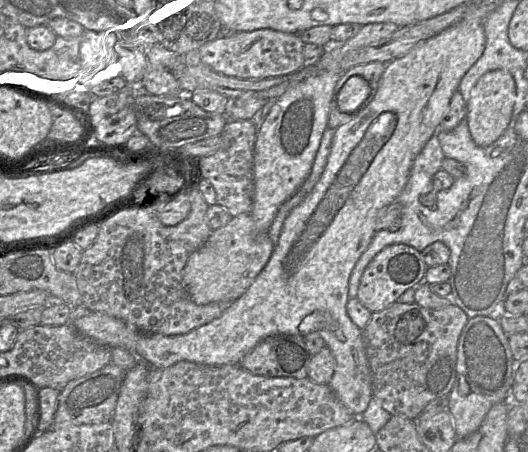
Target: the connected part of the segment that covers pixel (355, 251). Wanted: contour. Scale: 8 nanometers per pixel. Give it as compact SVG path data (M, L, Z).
M463 19L460 22L448 27L441 31L437 35L419 42L414 48L408 51L405 55L398 57L386 64L385 70L378 83L377 90L371 99L365 106L363 106L356 115L348 122L340 125L334 133L331 150L328 156L327 164L325 169L311 191L305 199L295 208L291 210L286 219L284 220L281 233L277 244L274 246L273 252L264 266L262 271L257 275L253 283L249 288L237 298L218 318L204 324L186 334L166 336L162 334L149 334L139 331L133 326L130 326L125 321L110 316L102 312L88 312L71 321L70 323L74 328L82 335L110 348L120 347L132 352L140 361L145 362L150 368L167 368L180 361L188 361L196 364L207 365L207 366L219 366L219 365L239 365L243 357L251 351L260 341L268 336L276 334L286 335L300 335L306 336L307 334L316 332L325 341L327 346L332 352L335 358L335 370L334 374L329 382L329 387L333 390L338 400L354 415L360 417L367 409L370 400L372 399L372 377L370 366L365 351L365 343L363 339L363 333L359 329L347 314L346 304L349 299L348 297L348 284L351 272L365 250L370 245L375 230L375 220L379 210L386 207L394 202L403 191L407 184L410 170L416 156L421 152L426 142L439 131L439 125L443 114L447 110L451 97L455 91L458 90L459 83L469 68L479 59L485 49L485 34L482 26L483 22L481 19Z

